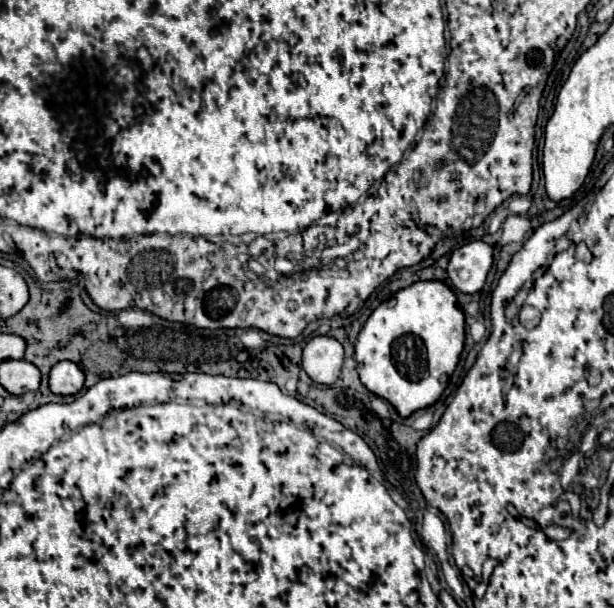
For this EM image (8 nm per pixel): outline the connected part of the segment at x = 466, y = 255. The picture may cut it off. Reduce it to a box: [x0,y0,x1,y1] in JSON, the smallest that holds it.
[448,242,492,294]

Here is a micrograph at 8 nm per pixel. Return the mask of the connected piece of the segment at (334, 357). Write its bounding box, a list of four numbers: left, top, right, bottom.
[302,336,344,384]

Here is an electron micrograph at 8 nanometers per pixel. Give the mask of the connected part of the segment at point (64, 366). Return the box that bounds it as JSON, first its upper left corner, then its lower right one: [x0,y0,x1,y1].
[50,362,84,394]

